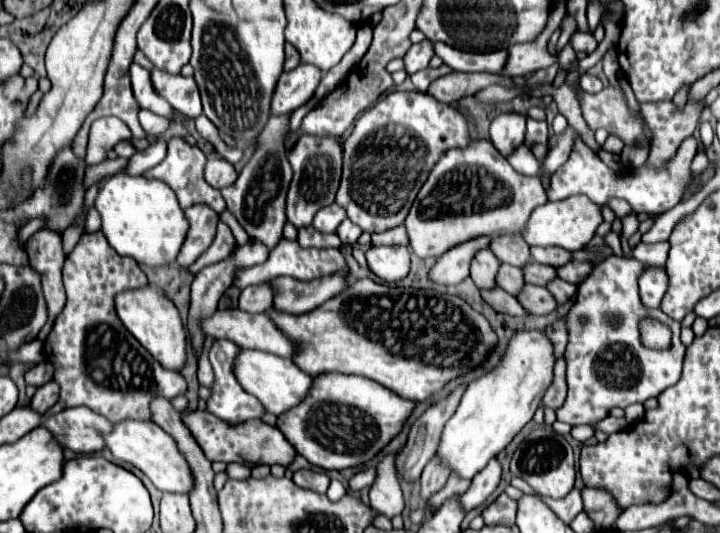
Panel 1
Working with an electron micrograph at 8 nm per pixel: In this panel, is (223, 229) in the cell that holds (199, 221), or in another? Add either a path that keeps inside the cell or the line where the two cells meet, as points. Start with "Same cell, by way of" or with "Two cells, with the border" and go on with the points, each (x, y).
Two cells, with the border (183, 269), (195, 263), (196, 259), (210, 247), (214, 240), (219, 220)

